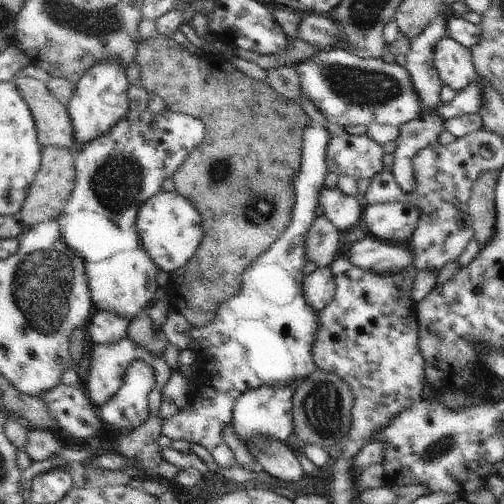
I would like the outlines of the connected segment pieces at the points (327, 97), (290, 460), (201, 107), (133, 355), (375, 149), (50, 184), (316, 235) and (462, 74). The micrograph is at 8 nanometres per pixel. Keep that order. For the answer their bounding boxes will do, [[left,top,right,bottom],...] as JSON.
[[294,46,420,128],[247,441,305,483],[135,33,310,329],[84,336,173,416],[325,133,385,179],[14,146,76,229],[307,217,340,269],[434,35,478,92]]

